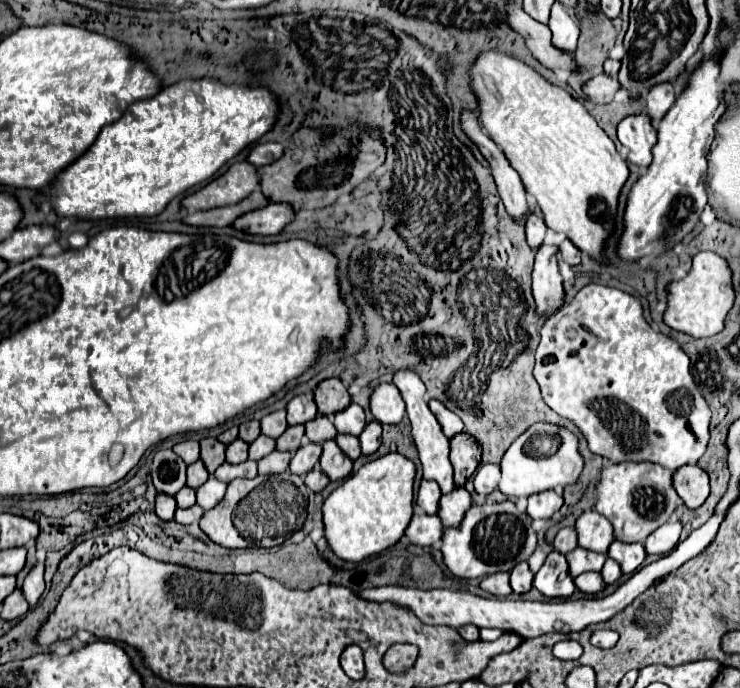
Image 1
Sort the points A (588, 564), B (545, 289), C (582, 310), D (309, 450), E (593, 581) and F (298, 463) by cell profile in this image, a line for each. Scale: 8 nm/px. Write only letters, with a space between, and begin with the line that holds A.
A
B
C
D F
E

